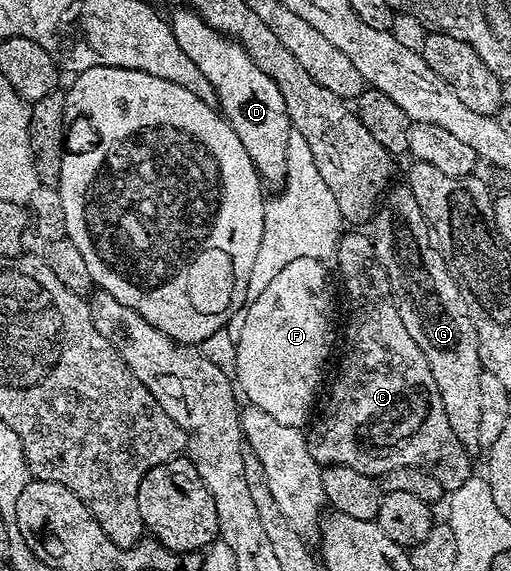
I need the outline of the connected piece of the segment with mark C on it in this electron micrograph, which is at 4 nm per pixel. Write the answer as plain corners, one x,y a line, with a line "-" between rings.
356,229
349,231
352,231
349,235
348,232
341,234
340,243
336,247
334,256
334,264
336,263
337,269
340,270
340,279
344,282
344,299
348,302
348,320
345,321
344,327
342,323
344,356
340,359
340,368
336,371
336,380
332,383
332,392
328,395
328,404
325,405
324,412
321,415
319,412
307,428
310,457
314,457
314,461
321,465
346,465
350,469
358,469
358,473
377,477
382,477
390,469
417,467
426,473
430,473
430,477
434,477
434,481
438,481
438,485
442,485
445,492
451,493
454,489
458,489
458,485
462,485
467,479
473,478
472,463
468,460
471,459
470,453
462,445
462,441
458,441
458,437
454,437
454,429
450,429
450,421
446,421
446,409
442,409
442,393
438,393
438,385
434,385
434,373
430,373
430,365
426,361
422,349
418,349
418,344
412,340
410,333
406,333
406,325
402,325
402,317
398,317
396,306
392,303
392,290
388,284
386,269
374,253
371,238
367,234
359,235
356,232
359,230

